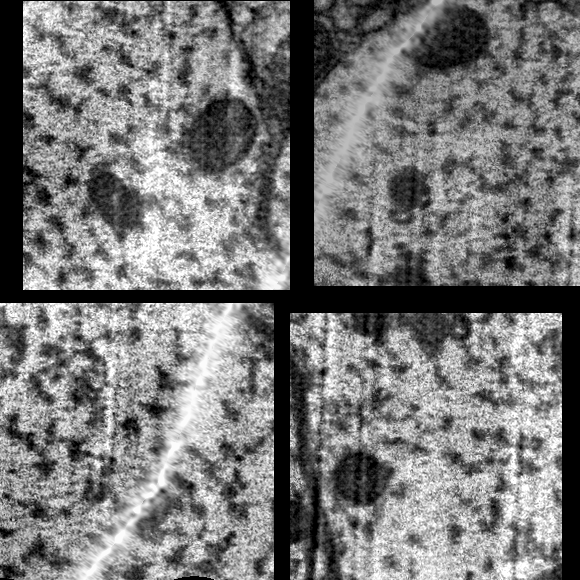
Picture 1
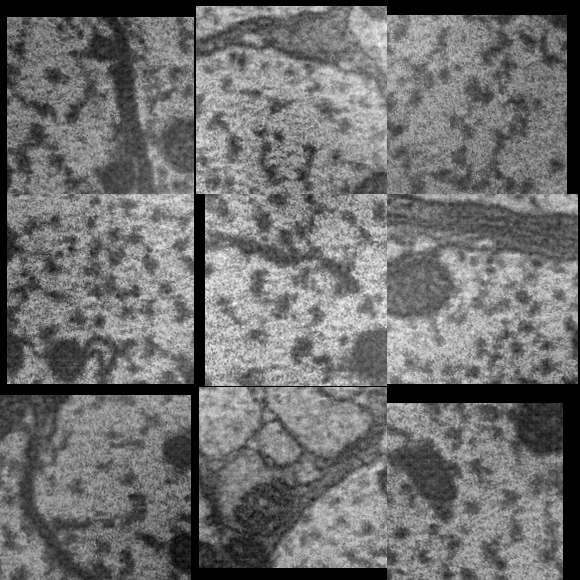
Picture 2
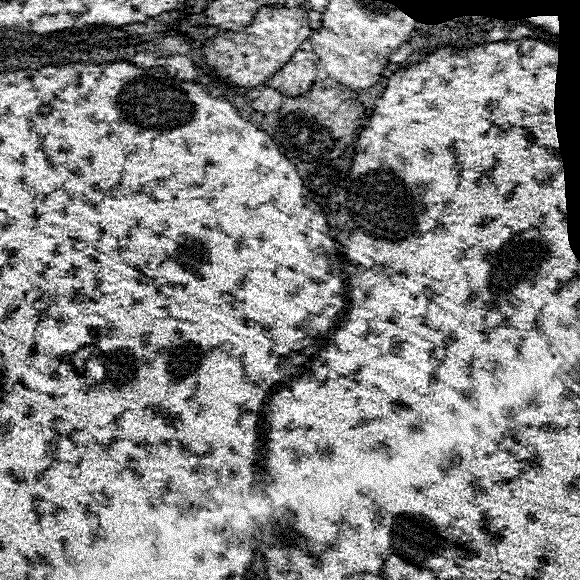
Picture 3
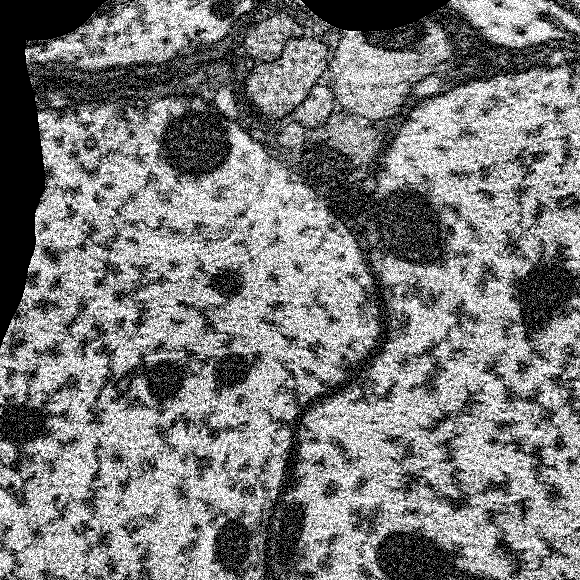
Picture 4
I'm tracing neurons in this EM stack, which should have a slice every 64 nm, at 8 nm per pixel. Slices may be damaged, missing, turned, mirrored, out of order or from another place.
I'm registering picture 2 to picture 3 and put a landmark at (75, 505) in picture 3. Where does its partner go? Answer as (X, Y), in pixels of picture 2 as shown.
(479, 127)

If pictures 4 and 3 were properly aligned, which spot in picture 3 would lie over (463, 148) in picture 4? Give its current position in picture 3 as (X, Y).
(432, 120)

